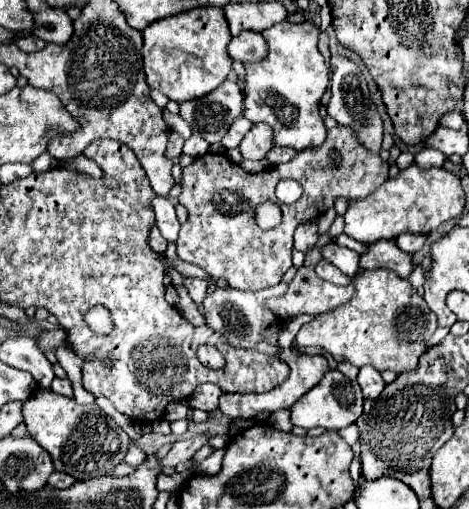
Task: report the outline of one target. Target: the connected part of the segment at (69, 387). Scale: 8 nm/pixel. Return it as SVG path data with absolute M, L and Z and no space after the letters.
M55 378L51 384L51 390L63 396L73 396L73 384L69 378Z

